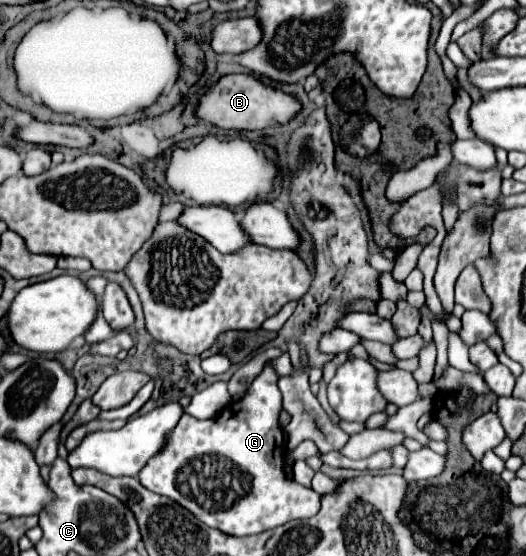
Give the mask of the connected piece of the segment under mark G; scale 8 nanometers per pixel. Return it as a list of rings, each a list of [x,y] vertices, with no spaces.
[[[267,362],[257,380],[253,380],[253,384],[249,386],[247,394],[241,400],[231,402],[217,418],[197,420],[189,414],[183,414],[177,430],[173,432],[173,436],[169,436],[165,452],[149,460],[149,464],[139,474],[139,482],[151,492],[179,502],[207,526],[219,528],[221,532],[231,536],[259,534],[263,530],[277,528],[289,520],[313,516],[319,508],[319,494],[313,488],[307,488],[295,480],[287,480],[283,472],[285,434],[279,424],[279,414],[283,406],[277,380],[277,370]]]

